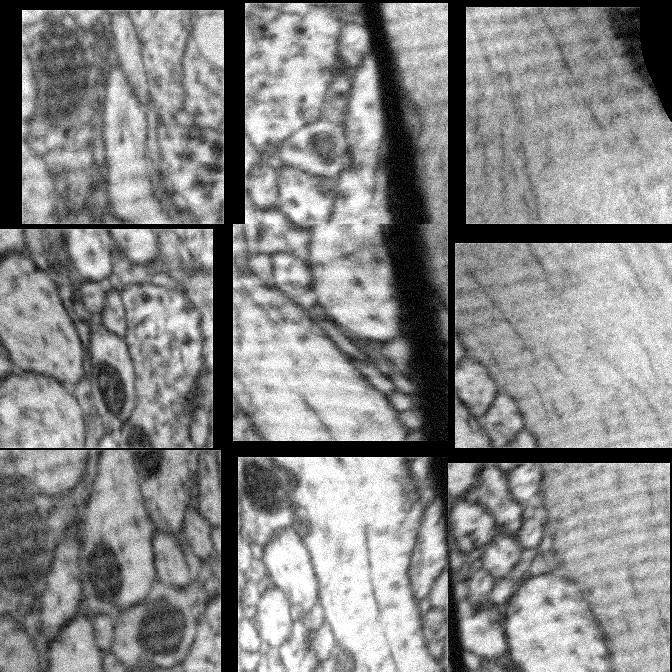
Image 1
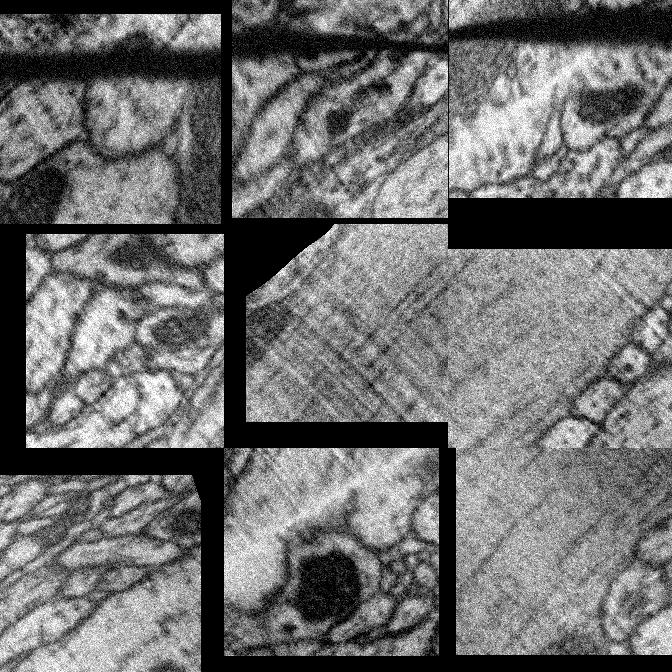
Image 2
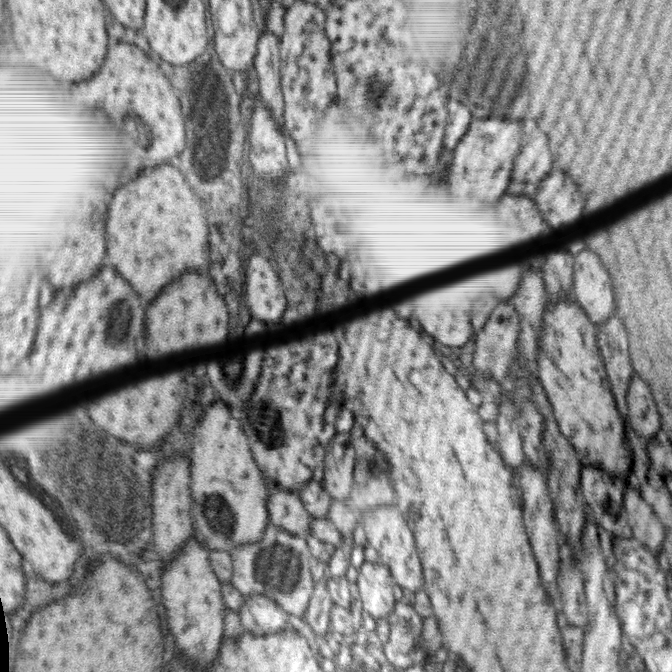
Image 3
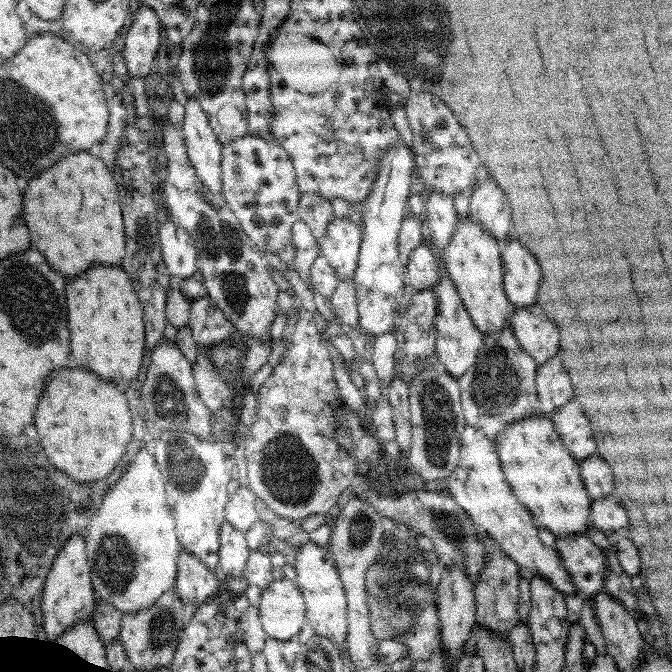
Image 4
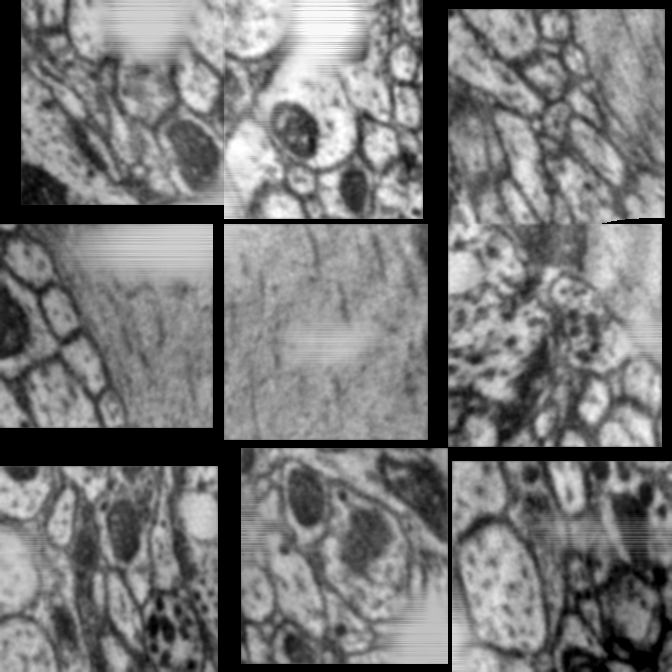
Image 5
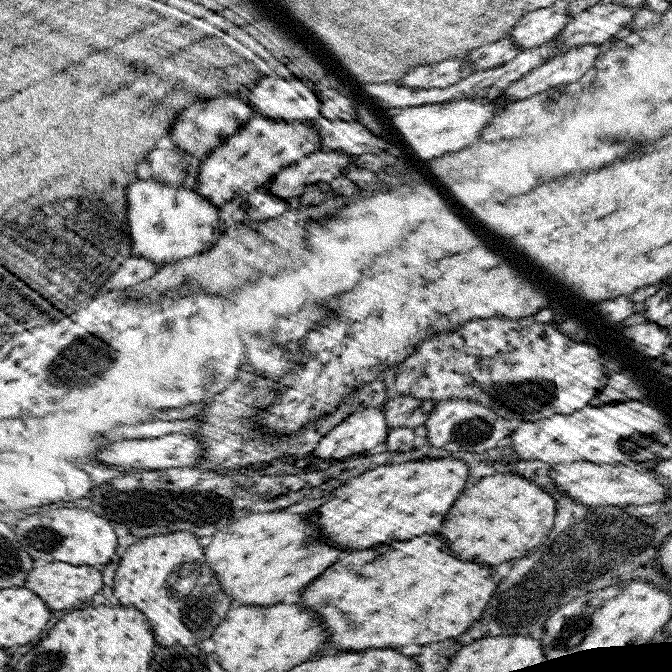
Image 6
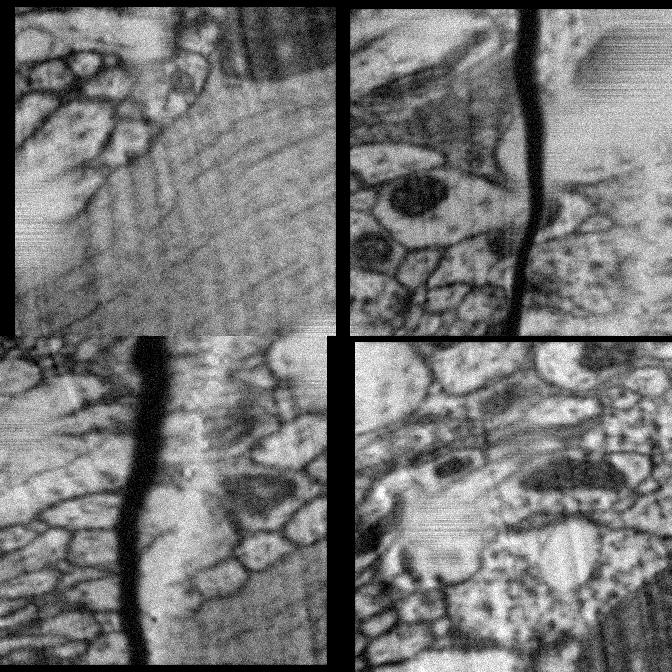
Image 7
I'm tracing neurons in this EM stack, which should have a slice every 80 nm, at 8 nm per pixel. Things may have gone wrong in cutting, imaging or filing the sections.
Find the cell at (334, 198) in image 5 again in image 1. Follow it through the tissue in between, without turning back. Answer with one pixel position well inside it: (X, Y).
(160, 634)

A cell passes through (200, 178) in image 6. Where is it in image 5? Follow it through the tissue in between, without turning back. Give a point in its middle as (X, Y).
(205, 9)

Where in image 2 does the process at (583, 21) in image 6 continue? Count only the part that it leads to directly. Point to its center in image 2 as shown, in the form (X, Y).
(28, 492)

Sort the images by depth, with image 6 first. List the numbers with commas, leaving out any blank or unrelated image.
6, 3, 1, 2, 7, 4, 5

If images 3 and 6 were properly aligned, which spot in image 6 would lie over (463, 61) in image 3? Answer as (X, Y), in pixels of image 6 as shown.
(81, 270)

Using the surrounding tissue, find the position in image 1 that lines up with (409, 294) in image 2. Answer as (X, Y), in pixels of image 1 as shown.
(613, 266)

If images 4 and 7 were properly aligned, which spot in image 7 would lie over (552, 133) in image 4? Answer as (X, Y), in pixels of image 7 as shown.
(204, 183)

